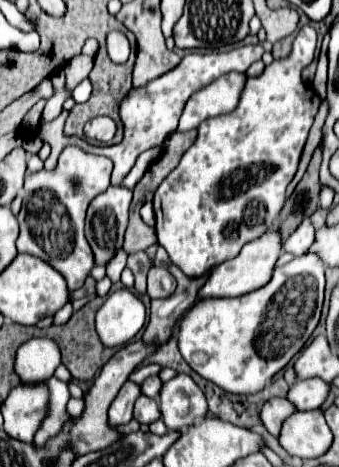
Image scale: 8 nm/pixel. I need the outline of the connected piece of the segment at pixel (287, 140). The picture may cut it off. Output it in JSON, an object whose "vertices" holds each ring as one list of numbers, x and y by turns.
{"vertices":[[310,25,302,27,292,43,290,55,272,61,262,71,262,75,246,79,236,109,228,115,206,119,198,127,198,139,184,153,182,165,160,183,154,195,158,243,162,243,170,261,188,277,200,277,206,269,236,257,244,243,262,235,262,231,274,223,280,209,284,207,284,191,298,169,300,153,304,149,314,115,320,107,318,95,314,95,314,89,308,87,300,77,302,69,310,65,314,58,316,43,317,32]]}

